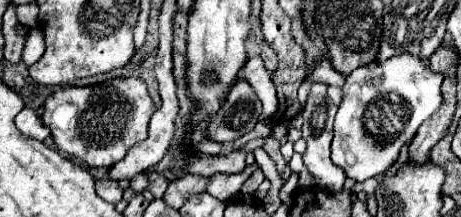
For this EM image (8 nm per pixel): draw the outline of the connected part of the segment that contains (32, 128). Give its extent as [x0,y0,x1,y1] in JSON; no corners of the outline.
[16,108,50,140]

